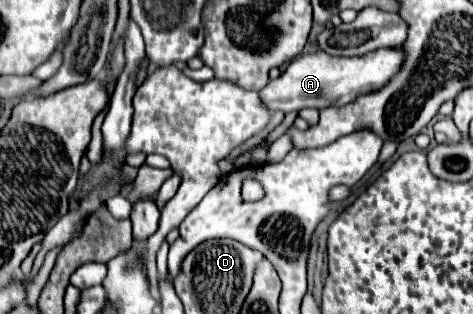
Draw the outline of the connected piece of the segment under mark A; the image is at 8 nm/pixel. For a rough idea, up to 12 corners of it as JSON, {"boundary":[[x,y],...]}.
{"boundary":[[399,48],[295,58],[261,90],[271,112],[345,106],[385,86]]}

